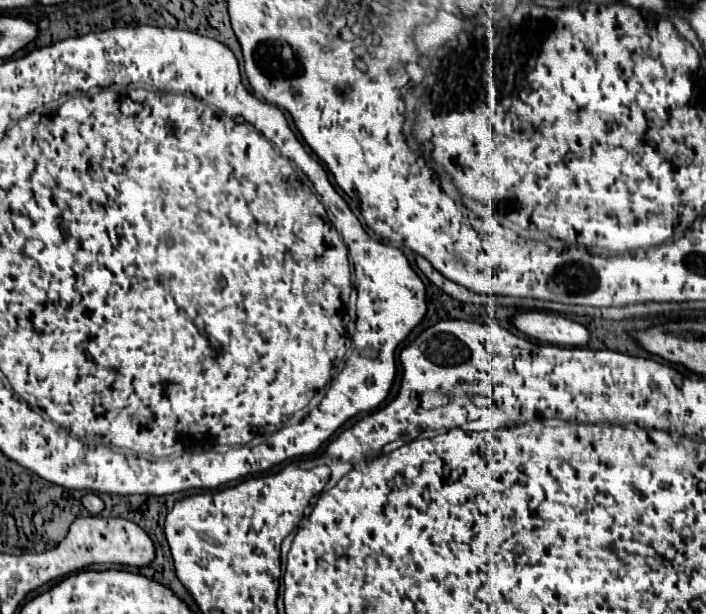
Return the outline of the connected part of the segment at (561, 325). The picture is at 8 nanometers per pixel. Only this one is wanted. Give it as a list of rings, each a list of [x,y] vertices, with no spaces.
[[[527,311],[513,317],[513,325],[531,339],[563,347],[585,347],[591,337],[587,327],[555,313]]]

